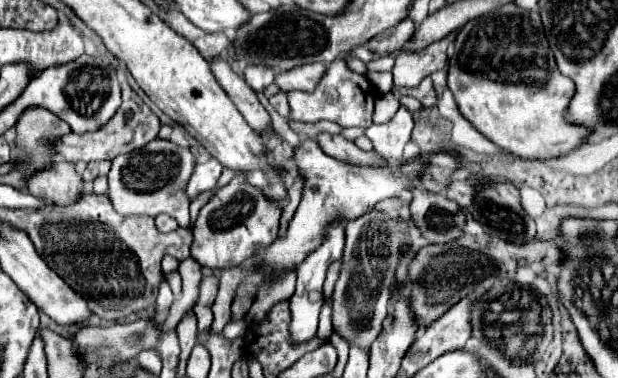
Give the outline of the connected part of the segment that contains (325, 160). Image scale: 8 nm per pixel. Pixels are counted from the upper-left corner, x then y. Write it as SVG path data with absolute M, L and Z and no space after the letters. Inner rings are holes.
M304 139L294 149L294 157L296 157L298 173L304 181L302 201L290 221L288 235L282 239L276 239L270 247L266 247L258 253L264 259L262 269L272 271L272 273L294 269L298 263L302 263L308 257L308 253L312 253L322 243L328 223L332 223L336 219L352 221L352 219L368 213L374 203L378 203L382 199L390 199L390 197L400 197L406 191L410 191L412 189L410 179L418 179L424 169L424 163L426 163L426 159L420 157L420 159L402 163L402 167L398 167L398 169L356 167L356 165L348 165L348 163L342 163L342 161L326 155L314 139ZM404 173L408 175L408 179L402 179Z

